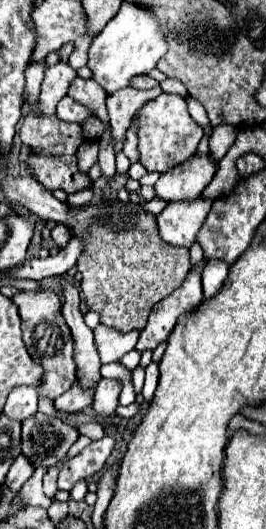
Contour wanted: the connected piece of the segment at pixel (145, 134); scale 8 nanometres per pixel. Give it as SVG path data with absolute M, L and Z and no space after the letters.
M162 93L156 99L148 101L138 115L138 151L140 151L140 163L146 167L146 171L158 171L166 173L172 167L188 161L202 139L202 129L196 125L196 121L190 117L186 109L186 101L178 95Z

